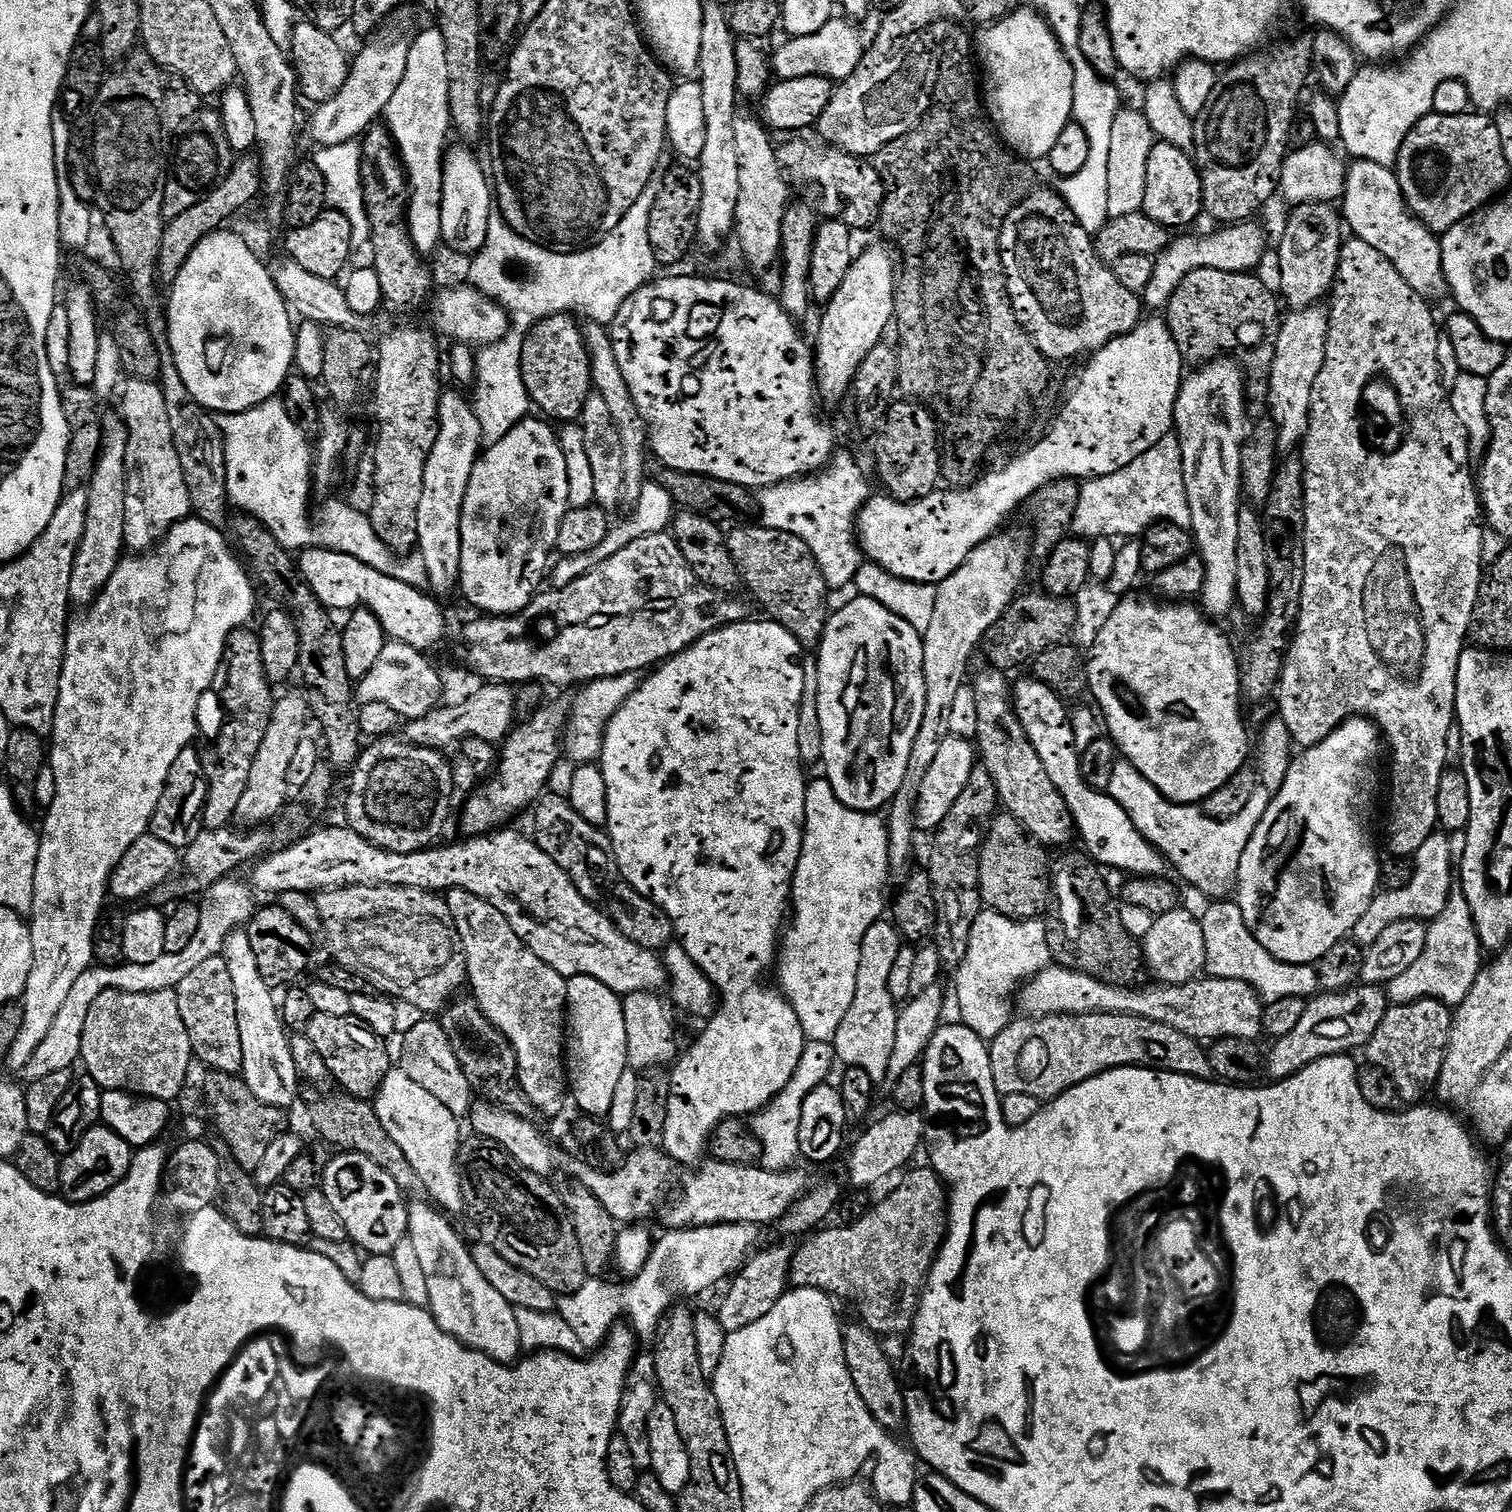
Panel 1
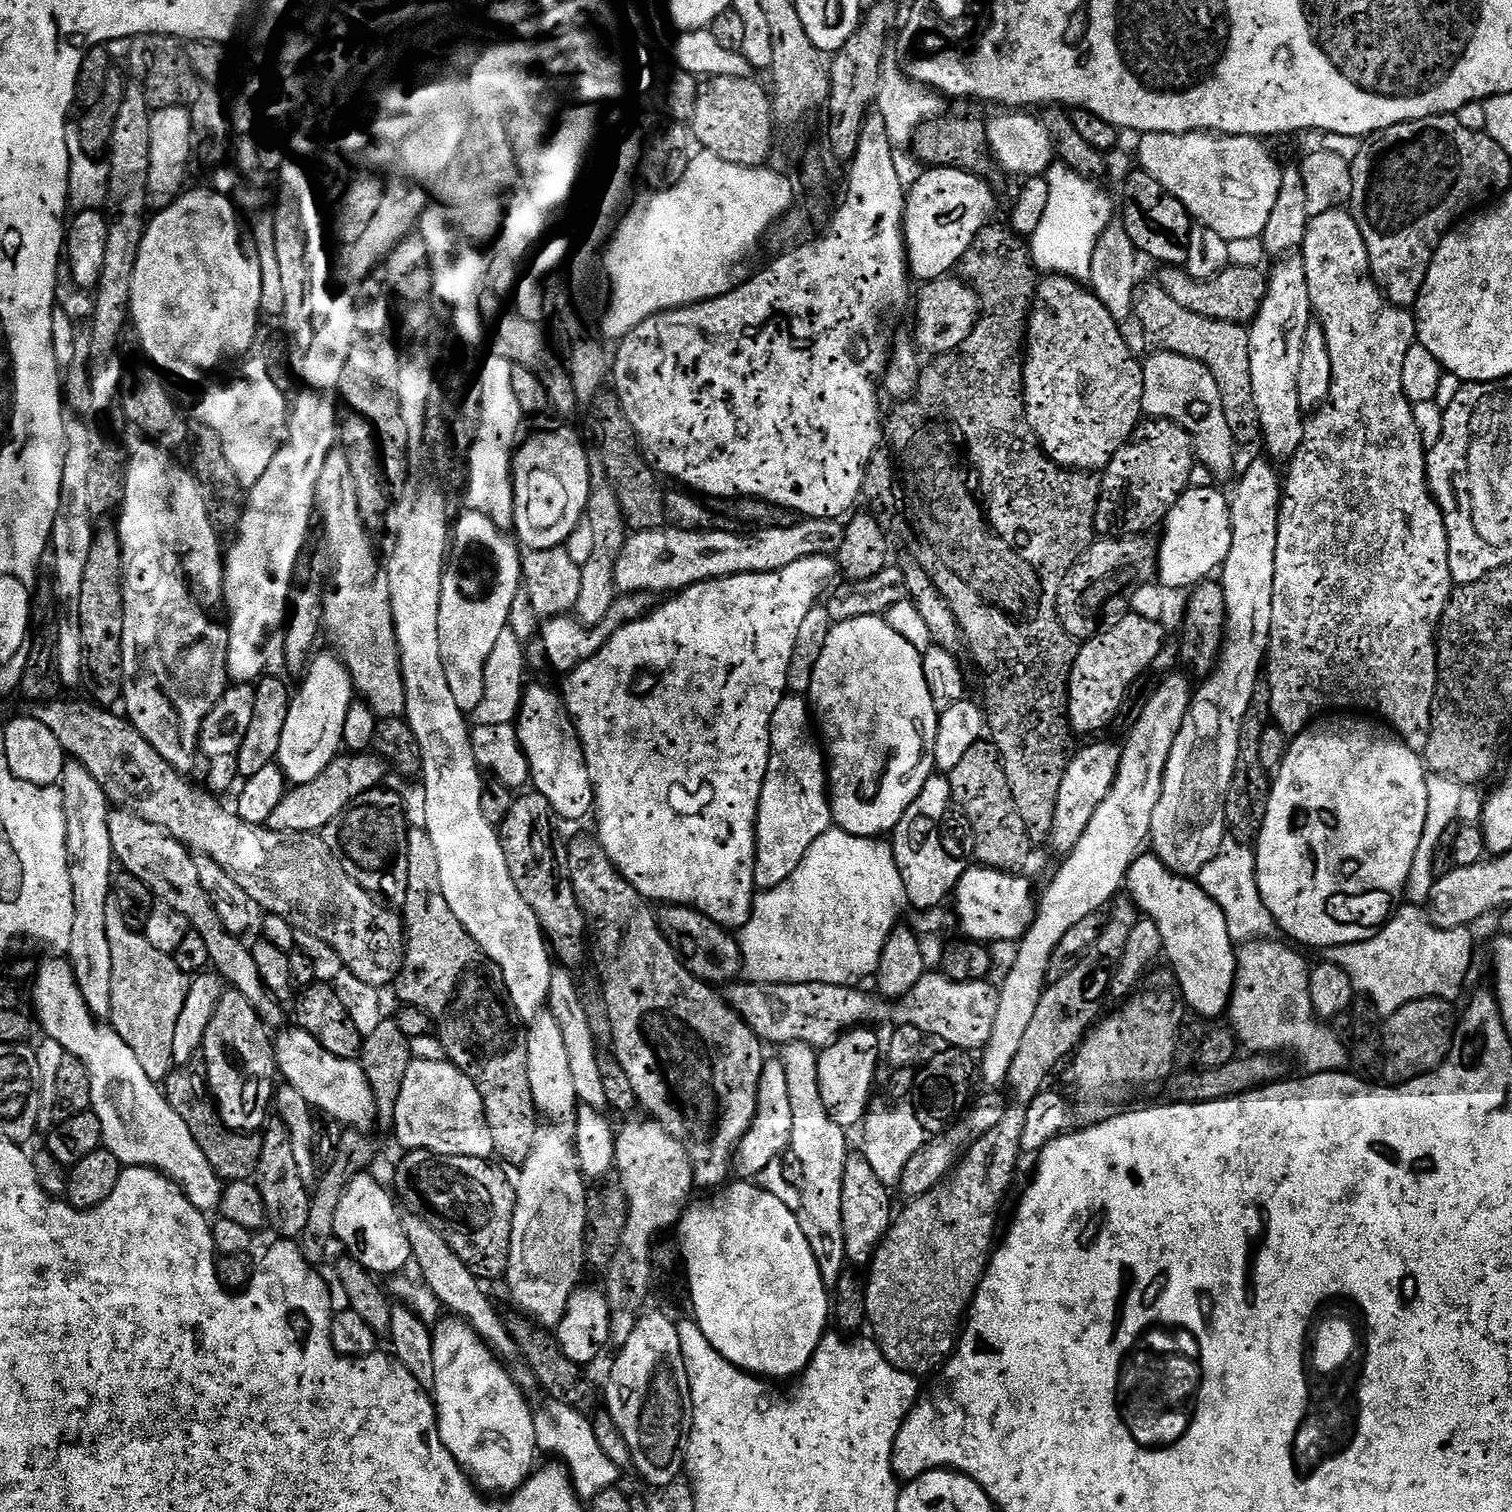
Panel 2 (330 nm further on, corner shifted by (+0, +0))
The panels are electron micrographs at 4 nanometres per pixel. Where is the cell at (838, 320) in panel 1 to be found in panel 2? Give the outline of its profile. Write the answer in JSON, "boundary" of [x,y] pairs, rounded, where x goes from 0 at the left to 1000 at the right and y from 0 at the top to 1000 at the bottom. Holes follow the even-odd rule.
{"boundary":[[[614,110],[606,120],[603,120],[599,127],[599,137],[598,139],[598,157],[601,162],[602,175],[608,183],[608,186],[613,187],[622,183],[626,183],[630,177],[637,173],[639,165],[647,157],[657,144],[656,140],[659,138],[659,130],[653,122],[650,116],[644,113],[638,113],[634,110]]]}

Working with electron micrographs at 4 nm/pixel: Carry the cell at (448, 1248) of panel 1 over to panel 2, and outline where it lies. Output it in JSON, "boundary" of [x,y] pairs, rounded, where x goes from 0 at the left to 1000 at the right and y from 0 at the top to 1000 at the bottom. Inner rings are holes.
{"boundary":[[[299,869],[296,872],[292,872],[288,876],[287,880],[285,882],[287,894],[287,915],[284,919],[285,923],[287,924],[288,929],[288,945],[291,946],[291,952],[295,956],[295,959],[298,959],[298,962],[304,967],[304,970],[310,974],[313,981],[320,988],[338,988],[344,985],[349,977],[352,976],[355,970],[356,958],[354,957],[354,937],[352,931],[349,929],[347,919],[342,915],[341,911],[339,911],[338,907],[335,904],[334,900],[331,899],[323,888],[318,885],[316,882],[312,879],[312,876],[310,874],[306,873],[304,870]]]}

